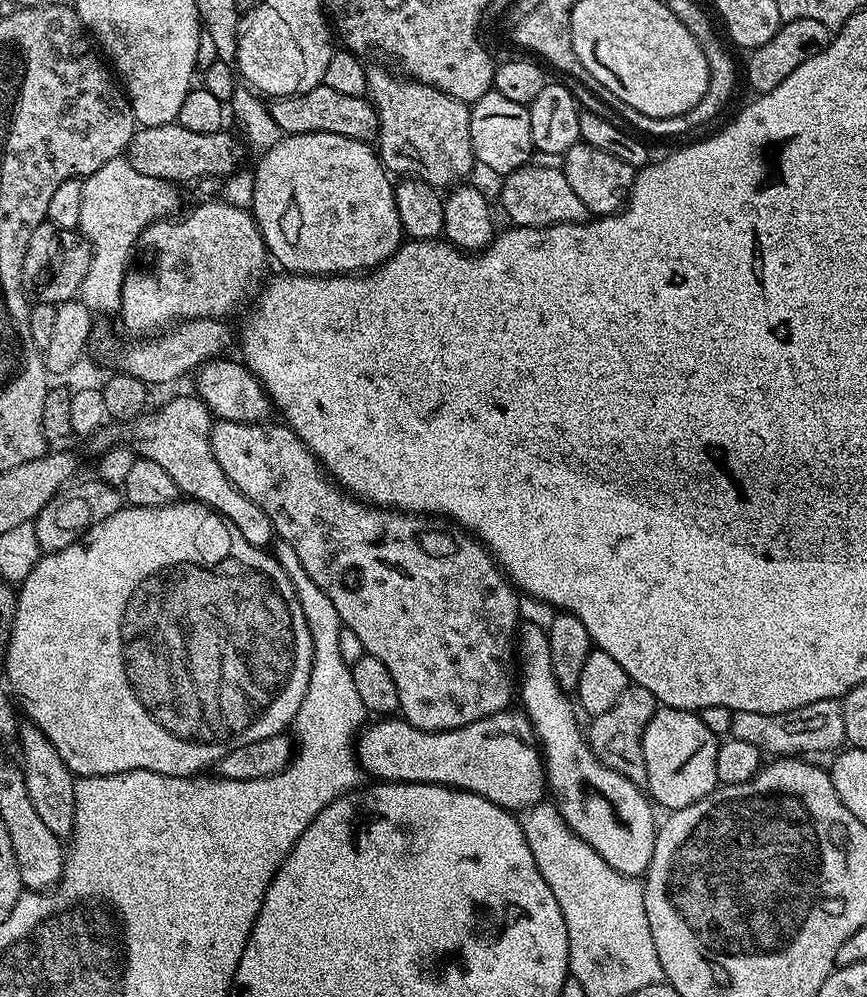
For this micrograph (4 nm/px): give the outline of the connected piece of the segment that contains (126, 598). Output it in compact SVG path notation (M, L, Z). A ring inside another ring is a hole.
M180 498L180 499L177 499L177 501L176 501L176 503L175 503L175 504L163 504L163 505L162 505L162 506L146 506L146 507L145 507L145 508L133 508L133 507L131 507L131 506L125 506L125 507L123 507L123 508L119 508L119 510L118 510L118 511L116 511L116 512L115 512L115 513L114 513L114 514L110 514L110 515L109 515L109 516L107 516L107 517L106 517L106 519L105 519L105 520L100 520L100 521L98 521L98 523L96 523L96 524L94 524L94 525L92 525L92 527L91 527L91 528L89 528L89 529L88 529L88 532L87 532L87 534L85 534L85 535L84 535L84 537L82 537L82 539L81 539L81 540L76 540L76 541L74 541L74 543L72 543L72 544L71 544L71 545L70 545L70 546L66 546L66 547L65 547L65 548L64 548L64 549L63 549L63 550L61 550L61 552L49 552L49 553L47 553L47 554L44 554L44 555L41 555L41 557L40 557L40 559L39 559L39 560L38 560L38 561L37 561L37 563L36 563L36 565L35 565L35 566L34 566L34 567L33 567L33 568L32 568L32 569L31 569L31 570L30 570L30 574L29 574L29 576L28 576L28 577L27 577L27 578L26 578L26 579L25 579L25 580L24 580L24 582L23 582L23 583L21 583L21 584L20 584L20 585L19 585L19 588L18 588L18 595L17 595L17 598L16 598L16 621L14 621L14 623L13 623L13 624L12 624L12 637L11 637L11 638L10 638L10 642L9 642L9 643L8 643L8 651L7 651L7 652L5 652L5 653L3 653L3 656L2 656L2 660L4 660L4 672L5 672L5 674L6 674L6 675L8 675L8 684L9 684L9 686L8 686L8 685L7 685L7 687L8 687L8 688L9 688L9 689L10 689L10 692L11 692L11 695L12 695L12 696L13 696L13 697L15 697L15 699L16 699L16 700L17 700L17 701L18 701L18 704L19 704L19 707L20 707L20 708L21 708L21 709L22 709L22 712L23 712L23 708L22 708L22 707L24 707L24 712L25 712L25 714L26 714L26 715L28 715L28 716L25 716L25 717L27 717L27 719L28 719L28 720L29 720L29 721L31 721L31 723L34 723L34 724L37 724L37 725L38 725L38 726L39 726L39 727L40 727L40 729L41 729L41 730L42 730L42 734L43 734L43 735L44 735L44 737L45 737L45 738L47 738L47 740L48 740L48 741L50 741L50 743L51 743L51 744L52 744L52 745L53 745L53 746L54 746L54 750L58 750L58 754L59 754L59 755L60 755L60 757L61 757L61 758L62 758L62 762L64 762L64 763L65 763L65 764L66 764L66 766L67 766L67 767L68 767L68 770L69 770L69 772L71 772L71 773L72 773L72 775L73 775L73 776L75 776L75 777L77 777L77 778L79 778L79 777L82 777L82 776L105 776L105 775L106 775L106 774L118 774L118 773L119 773L119 772L129 772L129 771L130 771L130 770L150 770L150 771L151 771L151 772L157 772L157 773L158 773L158 774L166 774L166 775L167 775L167 776L195 776L195 775L197 775L197 774L200 774L200 773L203 773L203 772L204 772L204 771L205 771L205 769L207 769L207 768L204 768L204 767L206 767L206 766L207 766L207 764L208 764L208 767L209 767L209 766L212 766L212 765L215 765L215 763L216 763L216 761L218 761L218 760L221 760L221 759L222 759L222 758L223 758L223 756L225 756L225 755L226 755L226 754L230 754L230 750L238 750L238 746L246 746L246 745L247 745L247 744L249 744L249 743L250 743L250 742L258 742L258 741L259 741L259 740L261 740L261 739L262 739L262 738L270 738L270 737L271 737L271 736L278 736L278 735L281 735L281 733L283 733L283 732L284 732L284 731L285 731L285 729L284 729L284 727L286 727L286 726L287 726L287 724L288 724L288 723L289 723L289 724L288 724L288 727L289 727L289 725L291 725L291 724L292 724L292 723L293 723L293 721L295 721L295 720L296 720L296 719L297 719L297 717L299 717L299 716L300 716L300 715L301 715L301 712L302 712L302 709L303 709L303 708L304 708L304 699L305 699L305 698L306 698L306 686L307 686L307 685L308 685L308 683L309 683L309 682L310 682L310 670L311 670L311 669L312 669L312 635L311 635L311 634L310 634L310 626L308 626L308 625L307 625L307 624L306 624L306 614L302 614L302 602L298 602L298 594L294 594L294 586L293 586L293 585L292 585L292 583L291 583L291 582L290 582L290 578L289 578L289 577L288 577L288 575L287 575L287 574L286 574L286 570L285 570L285 569L284 569L284 566L283 566L283 563L281 563L281 561L280 561L280 560L279 560L279 559L278 559L278 560L277 560L277 561L276 561L276 560L275 560L275 558L274 558L274 557L272 557L272 556L271 556L271 554L270 554L270 553L271 553L271 551L268 551L268 550L265 550L265 549L262 549L262 548L259 548L259 547L258 547L258 546L250 546L250 542L246 542L246 538L242 538L242 534L241 534L241 533L240 533L240 531L239 531L239 530L237 530L237 529L236 529L236 528L235 528L235 526L233 526L233 524L231 524L231 522L229 522L229 521L228 521L228 520L225 520L225 519L224 519L224 517L222 517L222 516L220 516L220 515L218 515L218 513L216 513L216 512L215 512L215 510L214 510L214 509L212 509L212 508L208 508L208 507L206 507L206 505L204 505L204 504L200 504L200 503L199 503L199 502L198 502L198 501L196 501L196 500L189 500L189 499L187 499L187 498Z

